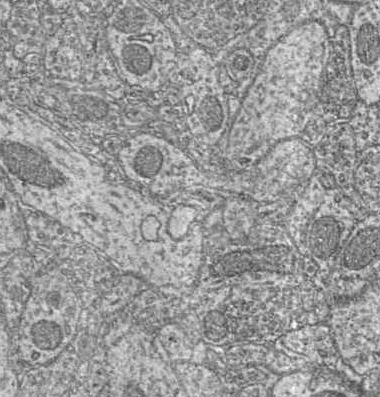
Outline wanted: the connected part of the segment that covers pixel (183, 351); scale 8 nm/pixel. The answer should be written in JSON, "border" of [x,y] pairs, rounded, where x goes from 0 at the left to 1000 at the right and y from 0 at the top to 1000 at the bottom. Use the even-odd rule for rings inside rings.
{"border":[[[468,809],[434,814],[413,831],[411,841],[455,914],[503,907],[511,869],[500,861]]]}

